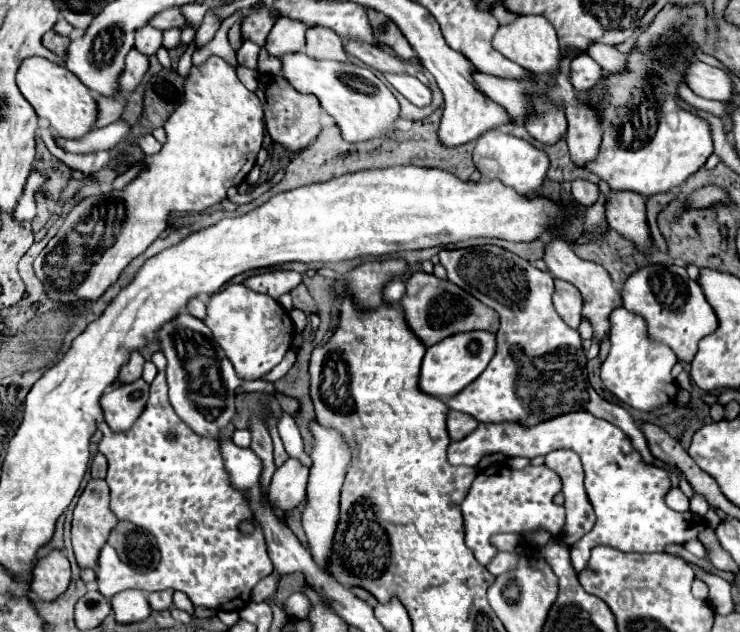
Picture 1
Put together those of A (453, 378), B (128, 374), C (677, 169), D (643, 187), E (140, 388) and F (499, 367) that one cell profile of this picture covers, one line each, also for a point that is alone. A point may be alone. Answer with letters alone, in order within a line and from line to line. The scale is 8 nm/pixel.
A
B
C D
E
F

